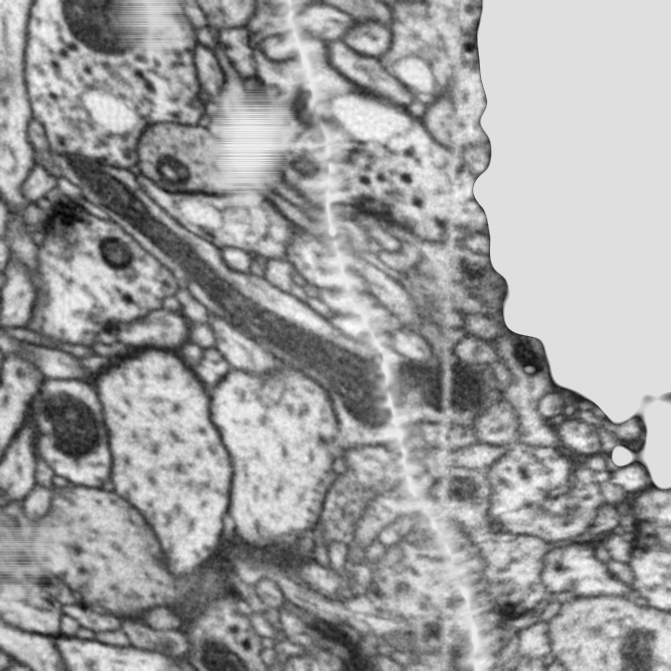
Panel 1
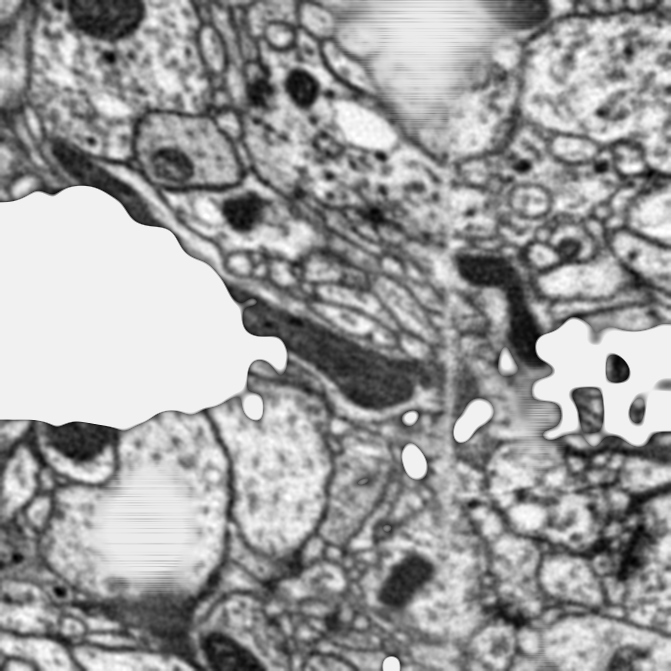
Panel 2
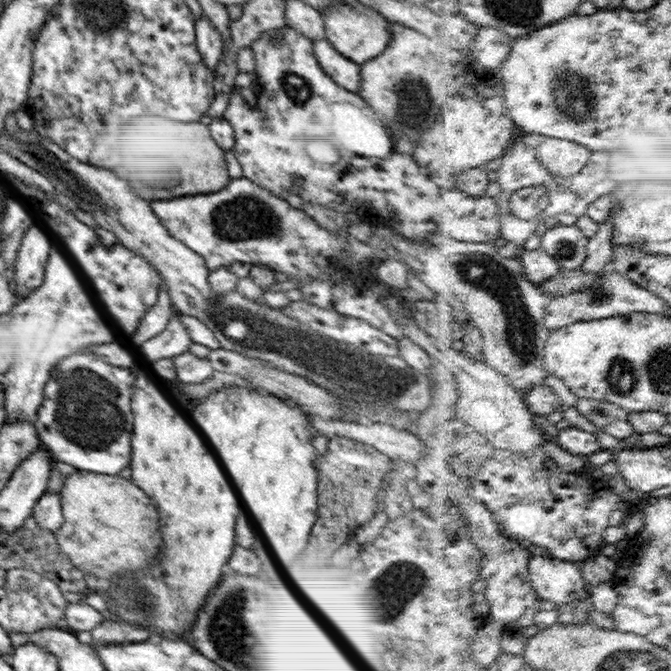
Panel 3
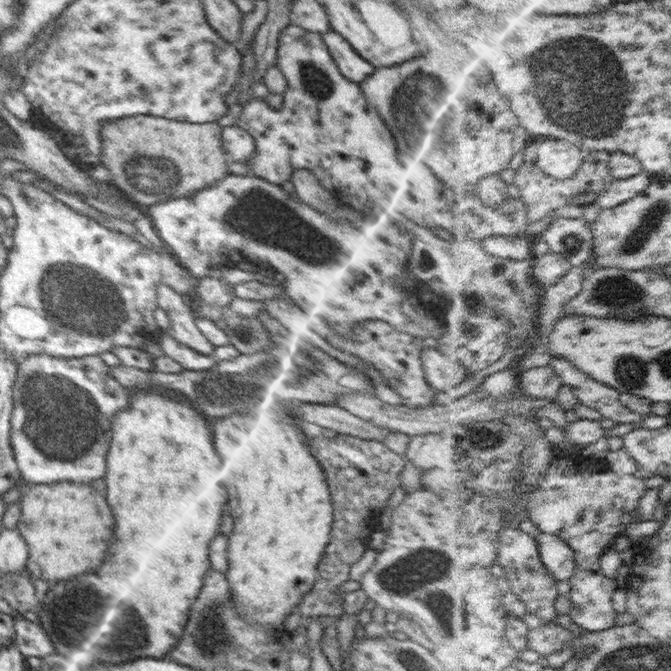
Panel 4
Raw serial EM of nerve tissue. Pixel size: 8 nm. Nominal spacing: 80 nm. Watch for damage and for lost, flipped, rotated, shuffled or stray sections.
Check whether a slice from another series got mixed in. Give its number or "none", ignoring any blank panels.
none

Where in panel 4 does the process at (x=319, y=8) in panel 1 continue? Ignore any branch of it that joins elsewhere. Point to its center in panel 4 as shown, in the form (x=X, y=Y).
(x=305, y=11)

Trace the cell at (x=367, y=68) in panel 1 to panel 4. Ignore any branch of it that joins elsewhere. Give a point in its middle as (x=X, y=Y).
(x=351, y=66)

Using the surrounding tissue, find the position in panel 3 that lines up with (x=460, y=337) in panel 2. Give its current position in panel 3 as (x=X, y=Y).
(x=455, y=341)

